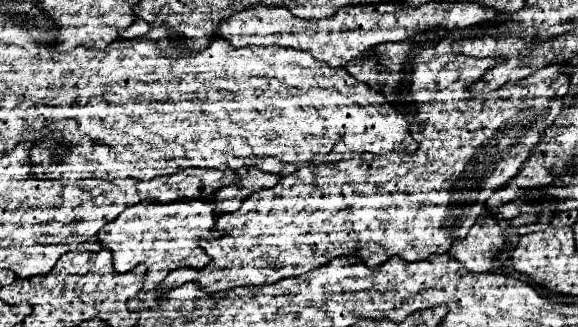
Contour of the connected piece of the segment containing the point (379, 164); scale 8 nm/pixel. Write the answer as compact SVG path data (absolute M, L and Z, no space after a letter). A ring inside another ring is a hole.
M448 42L424 46L412 62L412 84L408 89L418 108L410 123L411 136L420 142L420 148L414 154L362 154L334 164L308 164L294 174L280 178L274 188L260 190L246 198L240 210L218 216L214 230L224 232L224 238L202 244L202 248L212 258L210 264L202 270L170 272L162 286L156 288L158 298L164 298L164 290L170 292L172 288L178 288L186 282L200 282L198 286L208 294L238 286L268 285L320 268L336 256L356 256L366 266L378 268L392 256L400 256L406 262L416 262L426 260L430 254L446 254L454 240L468 236L468 230L482 214L490 194L504 188L518 174L520 166L528 160L532 148L536 142L540 142L544 130L552 126L562 108L562 102L546 102L544 98L512 98L494 102L494 98L489 98L491 91L470 92L468 84L476 82L498 60L502 58L460 58L452 54ZM462 86L468 86L467 94L462 91Z

